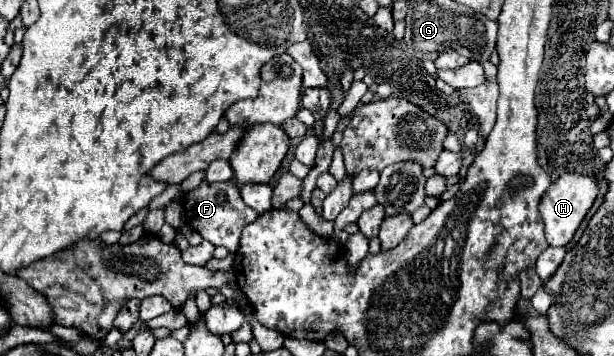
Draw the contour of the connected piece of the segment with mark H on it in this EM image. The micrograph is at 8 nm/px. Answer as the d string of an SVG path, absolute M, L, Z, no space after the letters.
M566 172L556 182L552 182L552 186L544 192L544 196L540 200L540 214L542 214L542 220L544 220L546 240L548 240L550 246L566 246L572 240L580 222L584 220L590 206L594 204L596 194L598 194L596 182L590 176L584 176L584 174Z

